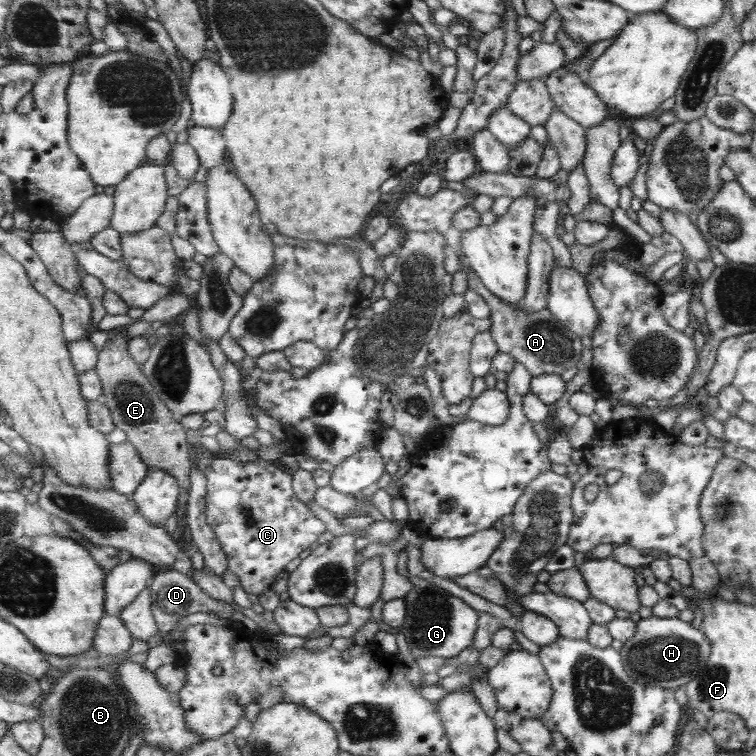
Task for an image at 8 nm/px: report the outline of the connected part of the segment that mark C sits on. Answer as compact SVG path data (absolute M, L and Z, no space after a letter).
M216 457L206 469L208 475L208 522L216 532L224 551L230 557L230 570L240 579L248 593L259 597L272 589L278 582L278 576L313 550L314 545L328 528L320 520L312 508L308 508L294 492L294 476L278 468L273 461L258 459L256 461L232 460L232 458Z

